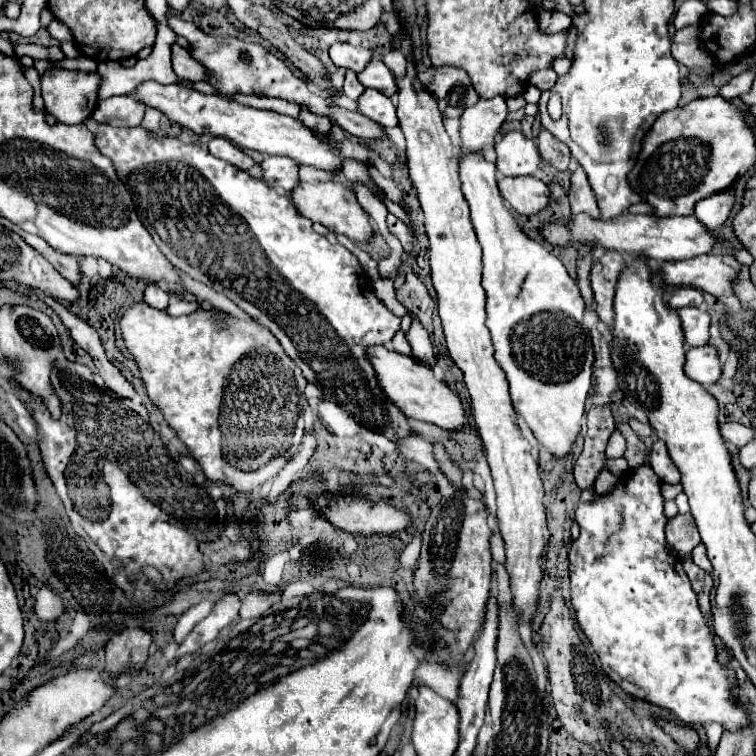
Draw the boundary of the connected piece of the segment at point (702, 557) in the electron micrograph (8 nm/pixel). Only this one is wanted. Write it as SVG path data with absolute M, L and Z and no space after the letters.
M697 545L697 547L693 549L691 557L693 557L693 561L695 561L701 569L711 571L711 563L709 563L709 559L707 559L707 551L705 551L705 547L703 547L703 545Z

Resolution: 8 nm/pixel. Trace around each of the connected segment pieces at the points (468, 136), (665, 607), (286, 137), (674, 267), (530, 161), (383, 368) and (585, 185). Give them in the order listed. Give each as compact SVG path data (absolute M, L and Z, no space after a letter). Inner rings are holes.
M503 97L479 99L475 107L469 107L461 115L461 143L469 153L483 153L489 145L495 145L495 135L507 119L507 105Z
M641 463L635 469L631 469L627 475L623 475L617 481L617 485L615 485L615 489L611 493L601 495L597 499L589 501L589 503L579 503L575 519L577 519L577 523L581 527L581 535L579 535L579 539L573 541L571 551L569 551L569 587L571 587L571 605L575 609L577 623L579 623L581 631L587 635L589 643L593 645L593 649L595 649L595 653L597 653L601 665L603 665L603 671L607 673L607 677L613 683L617 683L627 695L671 711L679 721L683 721L691 729L701 729L701 727L707 727L709 723L721 723L723 731L743 731L743 729L751 727L751 719L749 719L747 709L739 705L743 695L739 691L739 683L737 683L737 677L735 677L733 663L731 661L729 663L719 663L717 645L715 645L715 631L705 621L705 615L703 615L703 611L701 611L701 607L697 603L697 597L695 597L695 591L691 587L691 581L687 579L687 575L683 571L681 559L677 555L673 555L671 549L667 547L667 539L665 539L667 517L663 513L663 503L665 503L665 499L661 495L661 479L655 475L655 471L651 469L649 463Z
M147 81L147 83L139 83L139 87L135 89L133 95L147 107L163 111L173 123L177 123L185 129L191 129L193 133L201 135L207 129L207 133L211 137L223 137L243 149L255 149L255 151L269 153L269 155L287 155L293 161L297 161L299 165L311 165L311 167L335 173L337 169L341 169L343 157L353 157L353 159L365 161L373 155L373 151L369 147L353 141L353 139L345 139L343 143L335 143L335 141L321 143L311 133L311 129L307 129L301 121L297 121L293 117L287 117L287 115L281 115L275 111L239 105L237 101L223 99L217 95L205 95L201 91L189 89L183 85L161 85L161 83ZM331 145L337 147L337 153L331 149Z
M701 255L695 259L665 263L661 267L661 277L665 285L679 287L689 285L711 295L735 295L733 283L743 265L731 255Z
M509 131L503 141L495 145L497 169L501 175L525 177L535 175L541 169L541 153L533 139L527 139L519 131Z
M371 347L369 349L369 361L377 373L379 385L385 391L389 399L407 415L425 423L433 423L437 427L449 429L449 431L459 431L467 427L467 415L463 409L461 399L457 393L445 383L435 379L433 371L423 365L421 361L415 361L413 357L401 355L397 351L385 349L385 347Z
M579 167L571 177L571 189L569 189L569 201L571 201L571 215L587 213L593 219L599 219L599 207L597 199L593 195L593 189L587 181L585 171Z

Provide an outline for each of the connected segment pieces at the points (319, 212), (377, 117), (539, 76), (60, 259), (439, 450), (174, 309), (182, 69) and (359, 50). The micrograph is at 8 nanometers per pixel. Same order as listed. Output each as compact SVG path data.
M299 183L299 187L293 189L293 203L299 209L299 213L307 219L311 219L313 223L321 223L325 225L329 231L337 233L337 235L345 235L349 239L355 239L357 243L371 243L375 237L375 231L371 227L371 221L367 217L367 213L361 209L353 189L349 185L341 185L341 183L319 183L319 185L311 185L311 183Z
M365 89L357 103L359 103L359 113L373 119L375 123L379 123L383 127L395 127L397 125L395 105L383 93L379 93L375 89Z
M553 69L537 71L537 73L533 73L533 75L531 75L531 79L529 79L529 83L531 83L531 85L535 85L535 87L539 87L541 91L551 89L551 87L555 85L555 81L557 81L557 73L555 73Z
M5 223L5 227L11 229L11 231L15 231L15 233L19 233L19 237L21 237L27 245L35 247L35 251L39 251L65 279L69 279L73 285L79 283L79 273L81 273L81 271L79 271L77 259L75 259L73 255L63 255L63 253L51 249L45 239L41 239L41 237L37 237L37 235L31 235L31 233L25 233L21 227L17 227L17 225L13 225L13 223Z
M435 445L435 459L439 459L439 465L441 465L443 475L445 475L451 483L461 485L463 473L461 473L461 469L451 461L451 457L445 453L445 447L443 447L443 445Z
M177 301L177 303L167 307L167 313L173 315L173 317L175 315L187 315L187 313L197 311L199 307L201 307L201 303L197 303L197 301Z
M177 43L171 46L172 66L175 73L191 82L206 81L208 74L205 68L194 60L187 49Z
M335 43L335 45L329 47L329 57L337 67L345 67L345 69L359 73L371 61L373 51L367 49L367 47L361 47L361 45Z

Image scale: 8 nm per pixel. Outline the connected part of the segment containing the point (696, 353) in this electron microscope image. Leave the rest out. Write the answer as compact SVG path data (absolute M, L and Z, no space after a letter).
M709 343L703 347L691 347L687 351L685 371L691 379L699 381L701 385L715 383L721 377L721 363L719 363L717 349Z

